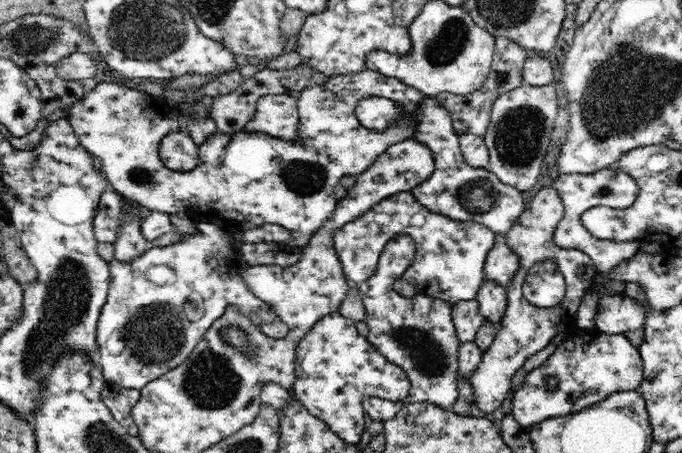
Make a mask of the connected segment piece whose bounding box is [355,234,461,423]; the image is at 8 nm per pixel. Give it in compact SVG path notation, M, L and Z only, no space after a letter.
M407 234L398 235L389 240L382 249L374 274L364 282L355 285L362 297L365 308L365 321L369 332L367 339L369 343L390 362L405 371L409 378L410 388L407 397L401 401L390 401L378 398L377 395L367 395L363 398L363 409L365 414L373 421L386 422L398 414L400 408L412 402L432 402L438 406L452 409L458 398L459 380L459 348L461 342L456 334L456 327L451 315L451 304L428 295L417 294L412 298L405 298L394 290L394 280L403 277L408 268L416 264L417 246L412 237Z

